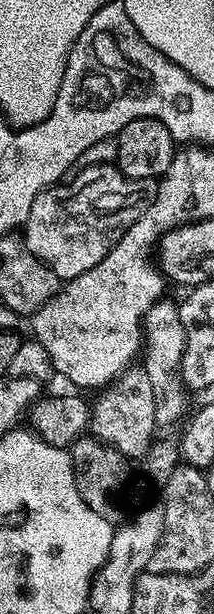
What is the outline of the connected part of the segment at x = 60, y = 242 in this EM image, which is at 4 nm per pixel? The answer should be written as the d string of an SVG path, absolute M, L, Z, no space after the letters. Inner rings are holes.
M114 163L82 168L66 182L52 184L37 194L33 206L29 206L25 225L27 248L49 265L61 282L94 273L94 268L96 271L102 265L105 254L113 250L125 230L145 214L157 187L155 180L129 178Z

